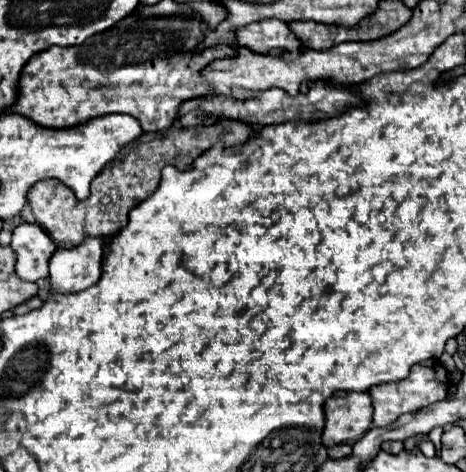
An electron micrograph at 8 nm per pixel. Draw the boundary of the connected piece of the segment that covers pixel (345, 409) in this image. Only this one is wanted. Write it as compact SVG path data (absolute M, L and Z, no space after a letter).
M348 392L344 398L340 396L328 398L328 402L324 402L324 418L326 424L324 424L322 446L330 448L336 444L354 444L372 426L372 402L368 392Z

